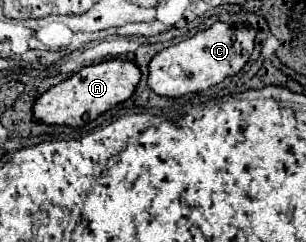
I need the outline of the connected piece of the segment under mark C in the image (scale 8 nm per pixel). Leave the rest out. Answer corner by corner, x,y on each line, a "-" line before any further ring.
215,22
211,28
197,32
195,36
161,50
149,62
149,88
167,98
207,90
219,84
223,78
237,74
251,58
255,46
255,28
247,24
225,24

